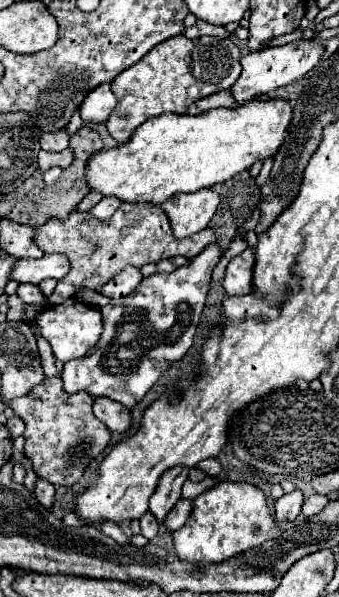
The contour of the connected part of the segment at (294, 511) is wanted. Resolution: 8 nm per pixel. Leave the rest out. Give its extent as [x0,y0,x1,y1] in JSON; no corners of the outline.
[275,490,303,522]

